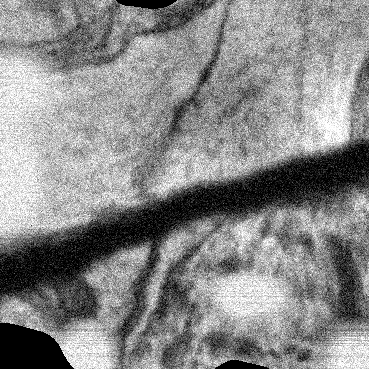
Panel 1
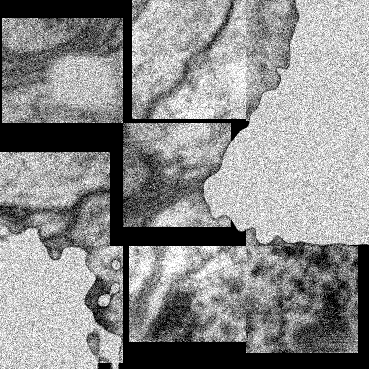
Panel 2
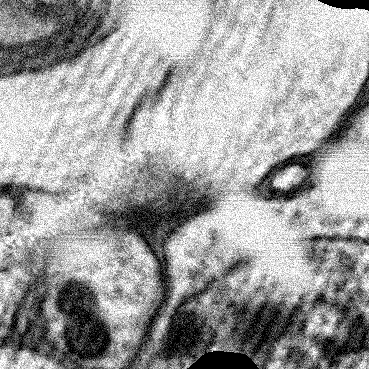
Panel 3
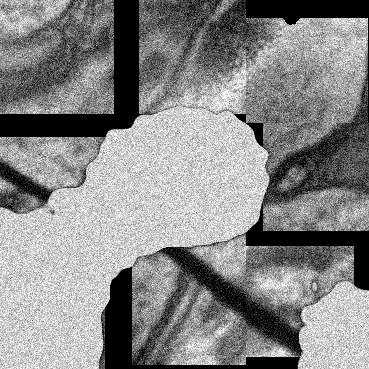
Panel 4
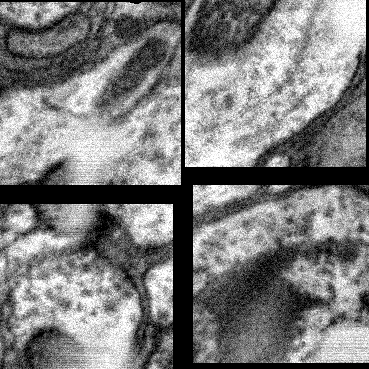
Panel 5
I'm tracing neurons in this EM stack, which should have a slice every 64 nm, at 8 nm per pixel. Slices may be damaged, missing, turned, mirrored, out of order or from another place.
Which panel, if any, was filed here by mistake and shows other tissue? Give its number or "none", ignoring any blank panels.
none

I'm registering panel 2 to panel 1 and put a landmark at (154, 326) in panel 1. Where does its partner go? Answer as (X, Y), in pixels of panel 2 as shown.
(155, 330)

